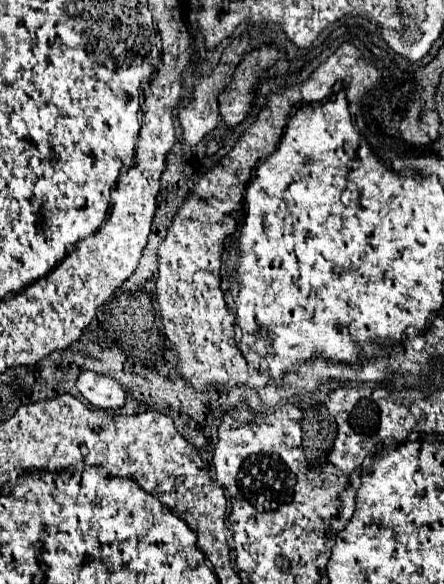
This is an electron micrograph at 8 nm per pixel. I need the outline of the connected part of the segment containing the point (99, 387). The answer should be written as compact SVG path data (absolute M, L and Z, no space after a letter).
M85 370L77 378L77 390L81 396L101 410L117 410L125 404L125 390L109 376Z

